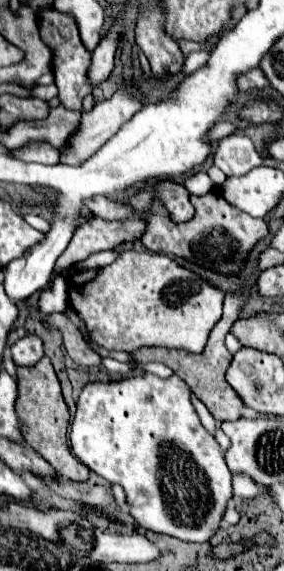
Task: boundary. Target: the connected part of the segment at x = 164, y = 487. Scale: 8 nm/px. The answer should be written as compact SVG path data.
M143 373L123 381L85 385L77 399L69 441L73 453L91 471L125 489L129 513L143 529L165 533L181 541L203 543L221 527L227 501L231 499L231 471L221 445L203 429L193 409L191 387L179 375L161 379L153 373Z

